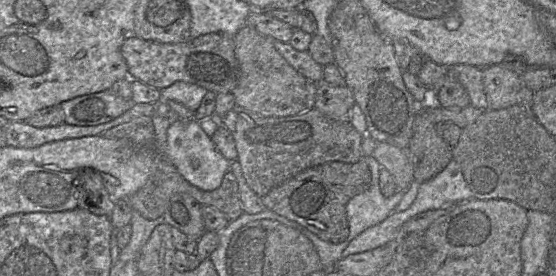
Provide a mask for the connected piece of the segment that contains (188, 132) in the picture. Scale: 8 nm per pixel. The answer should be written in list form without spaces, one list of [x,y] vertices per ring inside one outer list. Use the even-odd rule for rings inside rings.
[[[197,119],[173,120],[167,129],[163,156],[175,166],[185,180],[203,191],[217,189],[225,173],[231,171],[231,162],[217,150],[212,138],[205,133]]]

